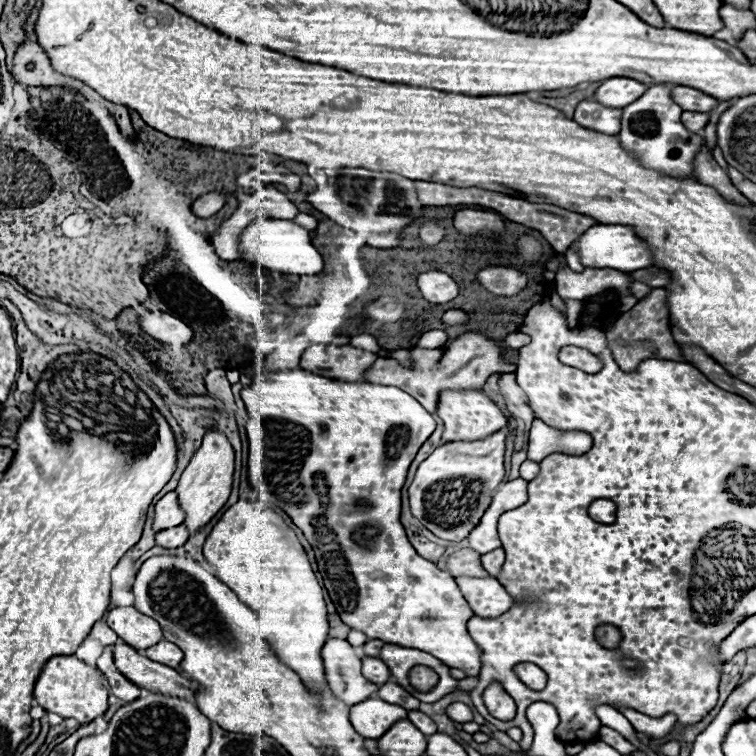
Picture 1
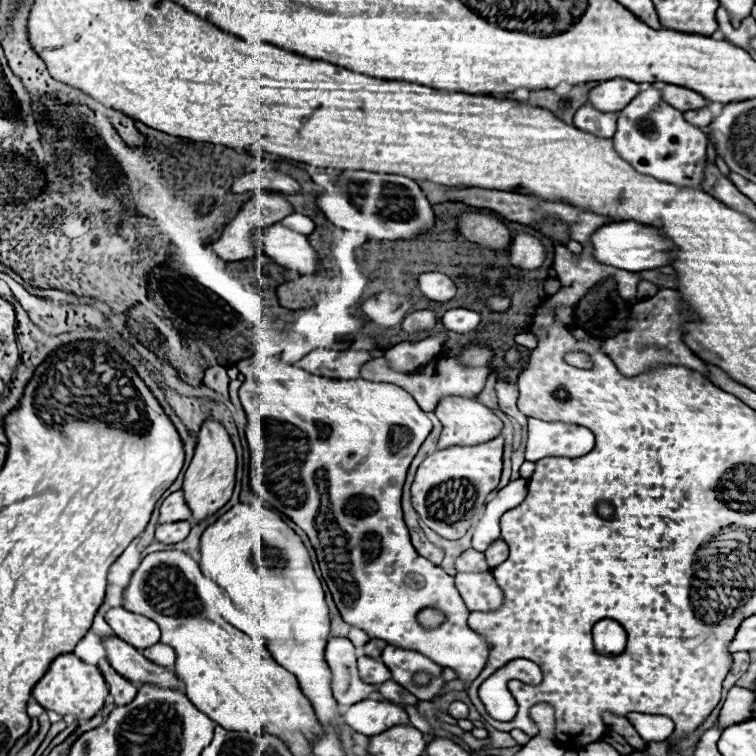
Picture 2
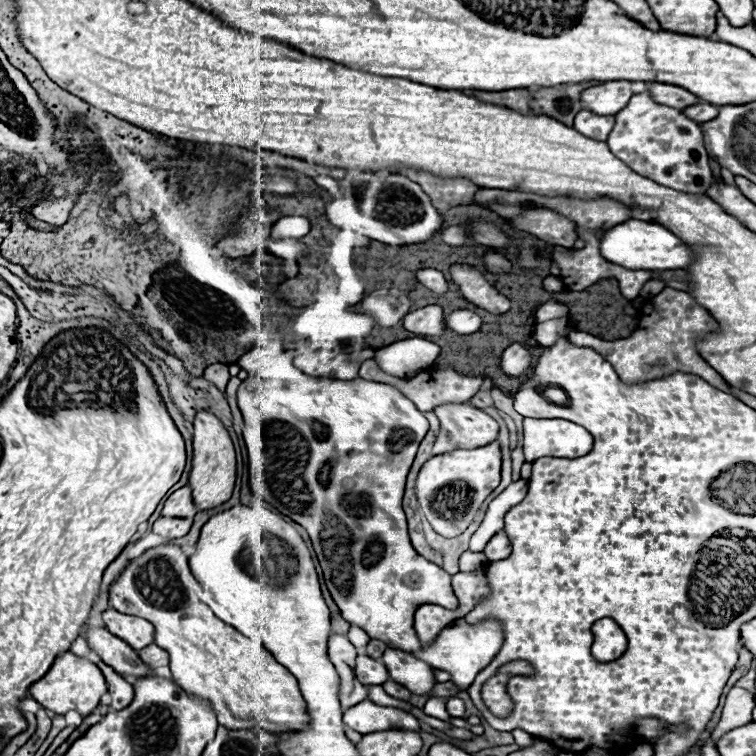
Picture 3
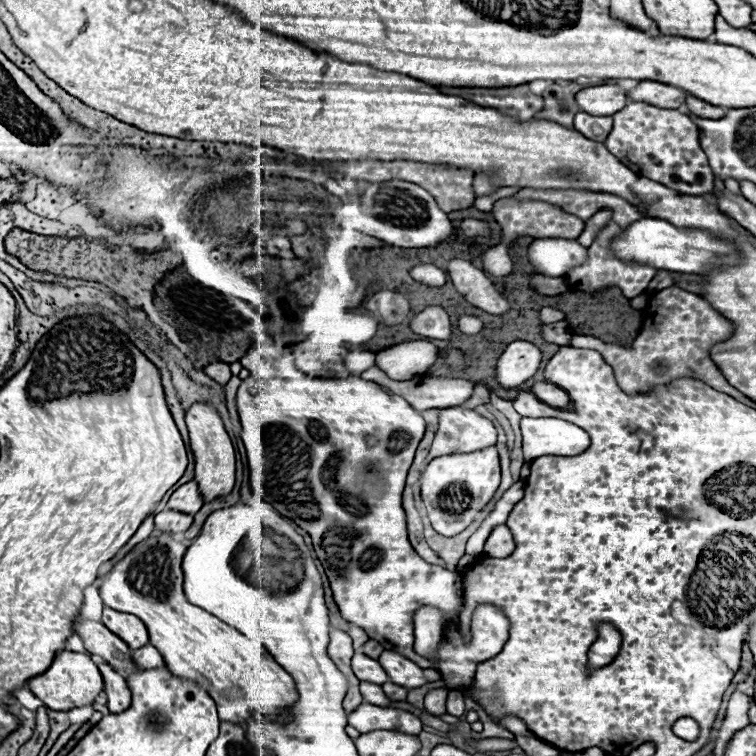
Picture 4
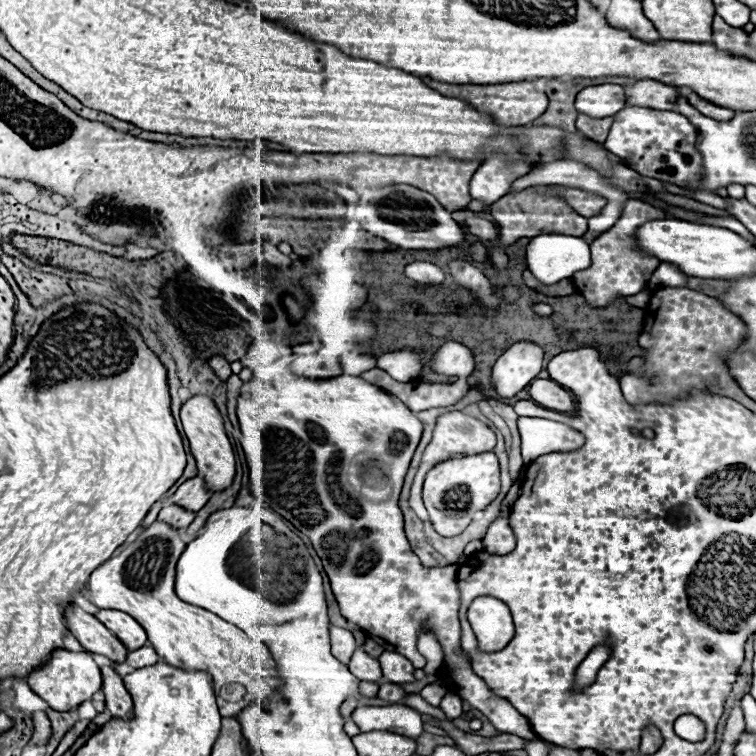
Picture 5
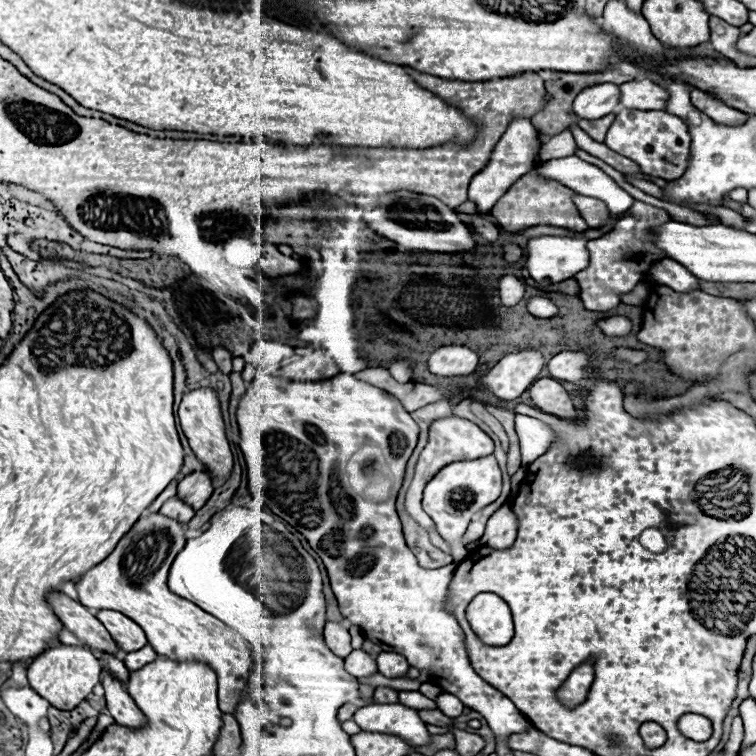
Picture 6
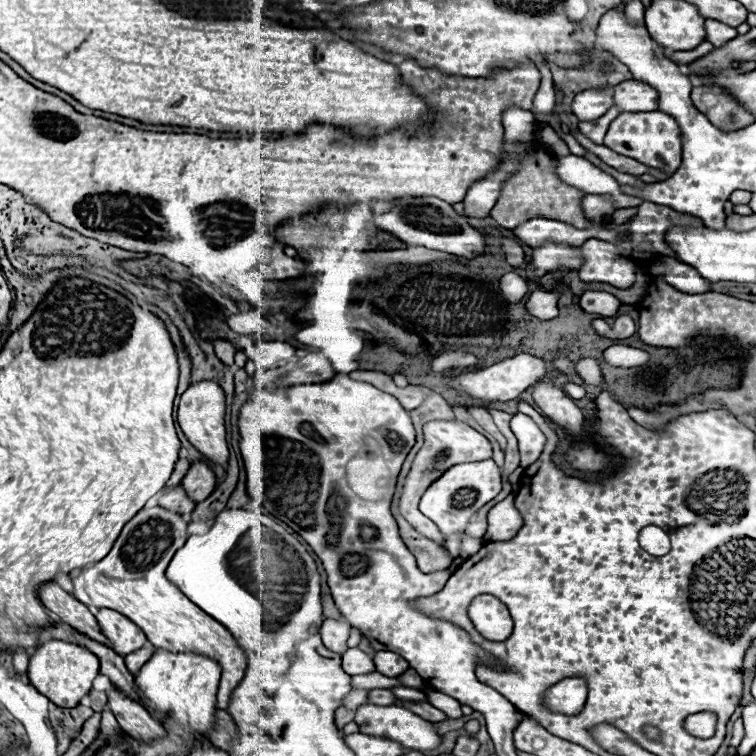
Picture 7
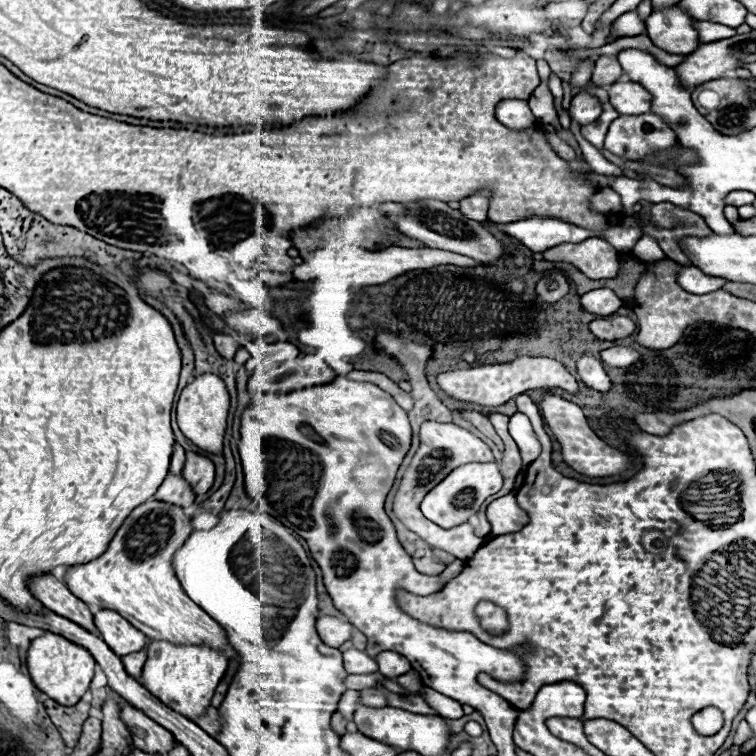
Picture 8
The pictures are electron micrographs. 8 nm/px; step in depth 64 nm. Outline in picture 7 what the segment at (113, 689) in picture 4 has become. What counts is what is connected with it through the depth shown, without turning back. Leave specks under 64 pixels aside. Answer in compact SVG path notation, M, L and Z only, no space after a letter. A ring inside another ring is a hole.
M114 686L108 690L108 708L116 716L120 728L134 738L150 742L164 734L164 728L136 700L128 698L122 690Z

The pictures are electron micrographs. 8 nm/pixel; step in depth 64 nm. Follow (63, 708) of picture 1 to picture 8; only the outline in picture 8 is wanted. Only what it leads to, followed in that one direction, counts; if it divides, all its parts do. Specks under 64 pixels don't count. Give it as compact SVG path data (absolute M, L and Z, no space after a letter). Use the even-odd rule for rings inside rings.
M48 632L48 634L32 640L26 664L28 664L28 672L32 676L32 682L38 690L42 690L44 694L48 694L54 702L60 702L62 706L74 706L90 688L96 660L82 646L68 642L64 636L56 636L56 634Z

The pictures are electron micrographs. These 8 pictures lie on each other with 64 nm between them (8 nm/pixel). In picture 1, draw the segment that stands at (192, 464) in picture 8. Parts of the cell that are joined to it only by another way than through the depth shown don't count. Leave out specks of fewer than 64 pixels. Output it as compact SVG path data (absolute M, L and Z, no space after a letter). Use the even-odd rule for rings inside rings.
M168 492L166 496L162 496L158 500L158 504L154 506L154 522L152 522L152 530L160 532L172 526L182 524L184 520L184 512L178 506L178 498L176 492Z

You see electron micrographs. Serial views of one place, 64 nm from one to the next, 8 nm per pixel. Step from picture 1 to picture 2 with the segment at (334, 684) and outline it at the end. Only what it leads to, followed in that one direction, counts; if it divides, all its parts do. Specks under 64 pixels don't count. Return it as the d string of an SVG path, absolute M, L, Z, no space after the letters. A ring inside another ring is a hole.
M330 638L326 646L326 662L332 670L332 692L340 706L352 706L366 700L378 686L366 684L358 676L356 652L348 638Z

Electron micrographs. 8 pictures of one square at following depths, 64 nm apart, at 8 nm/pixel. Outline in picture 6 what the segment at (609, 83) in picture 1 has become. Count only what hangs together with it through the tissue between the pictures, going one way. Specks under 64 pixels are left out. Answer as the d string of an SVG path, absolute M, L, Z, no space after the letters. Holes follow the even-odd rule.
M596 84L590 88L584 88L576 100L574 100L574 112L580 118L598 120L616 110L620 102L620 88L616 84Z

